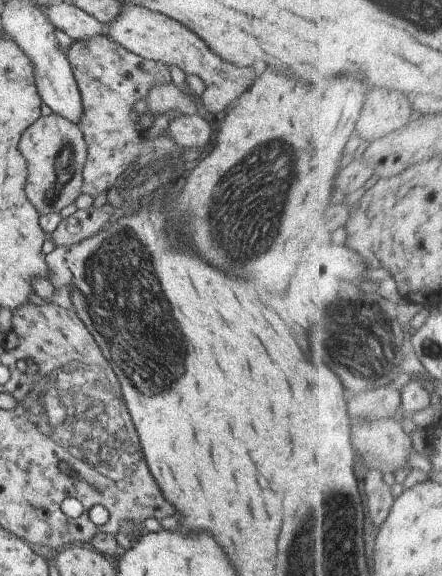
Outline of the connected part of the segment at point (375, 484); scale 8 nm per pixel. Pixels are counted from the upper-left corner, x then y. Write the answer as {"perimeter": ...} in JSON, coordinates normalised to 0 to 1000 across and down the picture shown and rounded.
{"perimeter":[[[860,819],[837,823],[826,847],[835,866],[837,896],[844,906],[860,915],[876,903],[894,866],[887,866],[882,845],[864,835]]]}

